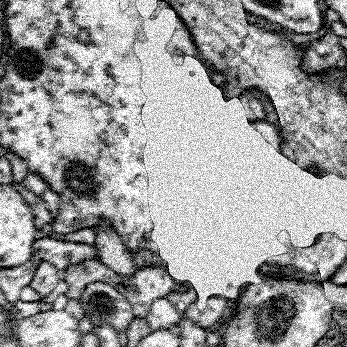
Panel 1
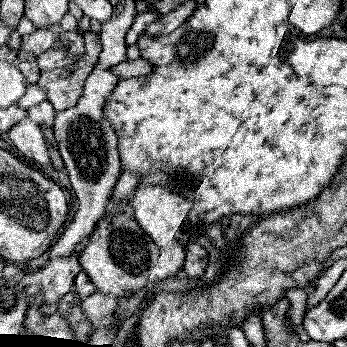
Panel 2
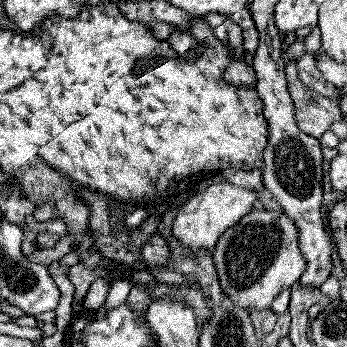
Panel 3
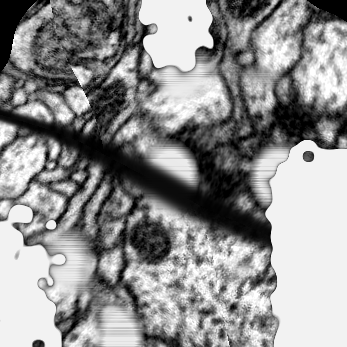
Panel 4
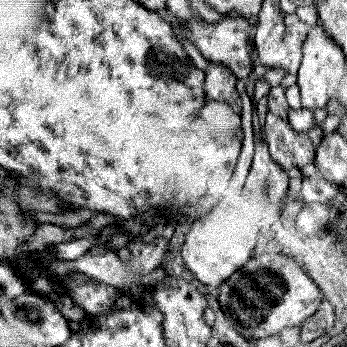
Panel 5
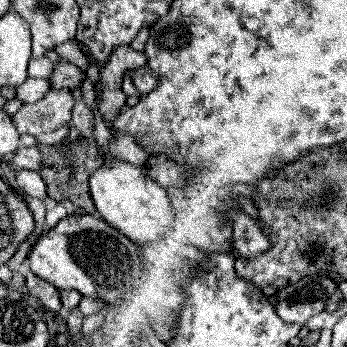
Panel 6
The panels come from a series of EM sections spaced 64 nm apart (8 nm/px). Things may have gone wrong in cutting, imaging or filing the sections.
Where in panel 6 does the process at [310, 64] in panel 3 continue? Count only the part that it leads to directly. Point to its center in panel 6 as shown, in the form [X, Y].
[65, 75]

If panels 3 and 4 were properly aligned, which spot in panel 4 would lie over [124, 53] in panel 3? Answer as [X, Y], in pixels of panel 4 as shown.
[159, 270]

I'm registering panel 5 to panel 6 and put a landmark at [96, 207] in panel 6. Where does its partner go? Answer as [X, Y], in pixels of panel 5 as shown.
[258, 243]

